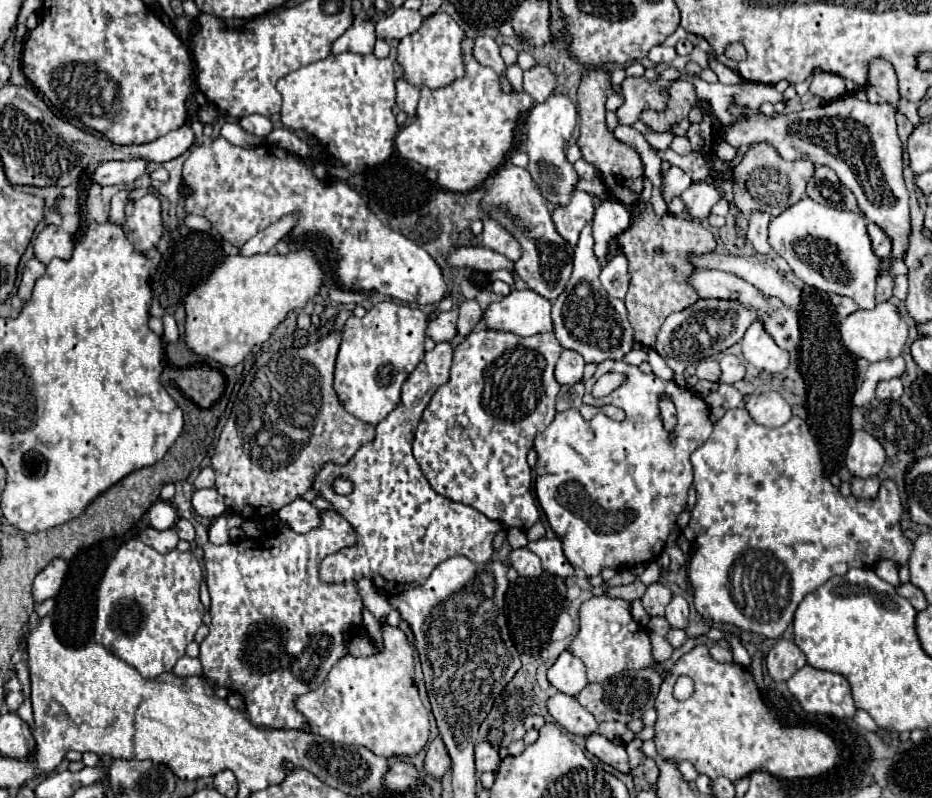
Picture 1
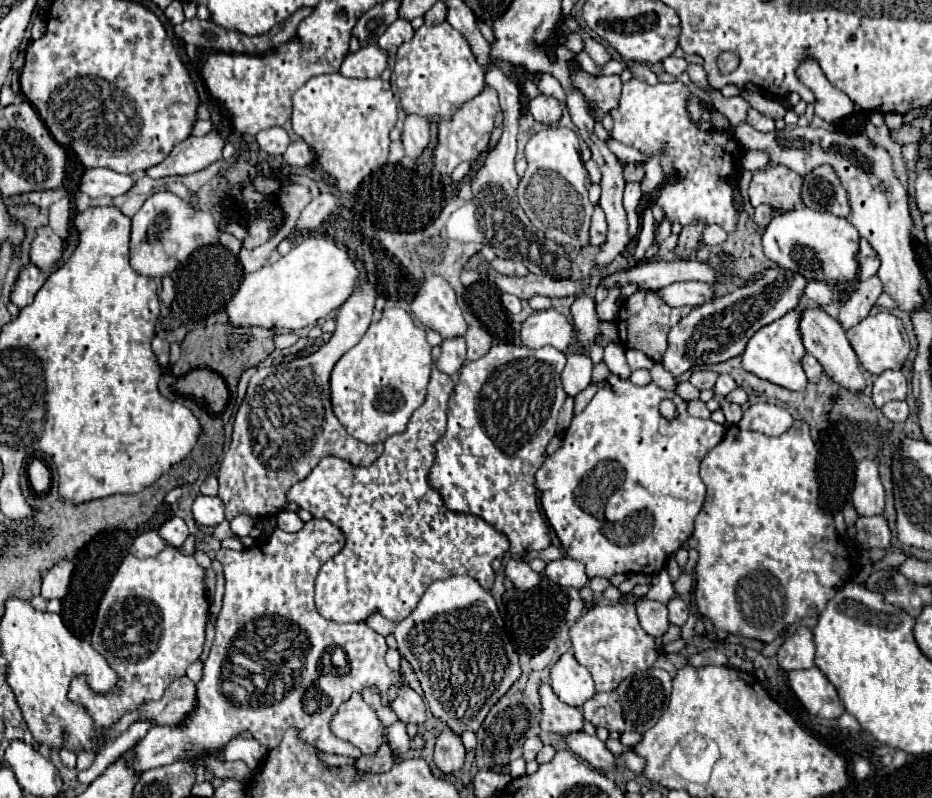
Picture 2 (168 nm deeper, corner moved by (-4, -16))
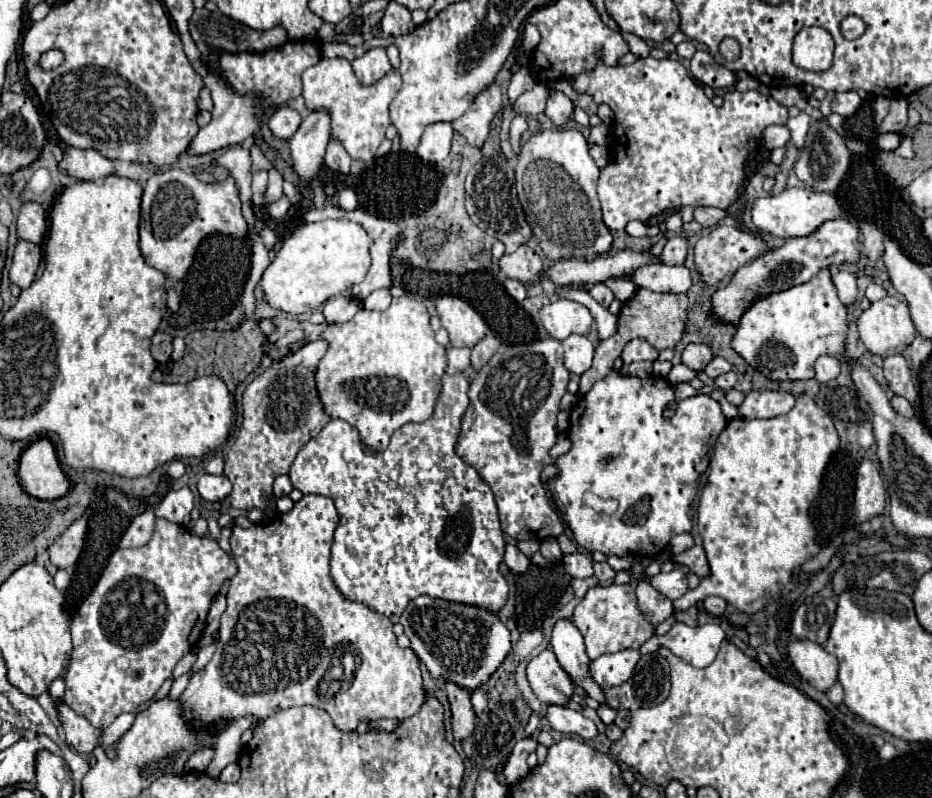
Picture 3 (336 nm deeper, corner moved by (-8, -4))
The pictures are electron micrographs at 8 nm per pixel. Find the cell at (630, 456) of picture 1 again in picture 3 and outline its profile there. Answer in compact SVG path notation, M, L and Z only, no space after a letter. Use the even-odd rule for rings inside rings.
M613 370L603 380L599 380L571 412L569 438L573 448L557 458L555 464L559 466L561 474L549 482L549 490L579 546L587 548L589 552L601 550L607 556L643 554L657 558L675 534L691 530L691 502L697 494L697 480L709 466L707 452L713 438L719 436L725 428L725 416L717 400L707 394L697 394L679 400L675 404L675 414L665 418L663 410L675 400L673 386L661 376L649 376L641 380L637 376L619 374ZM587 490L599 494L601 498L615 498L619 502L617 510L613 514L603 514L585 502L579 502Z

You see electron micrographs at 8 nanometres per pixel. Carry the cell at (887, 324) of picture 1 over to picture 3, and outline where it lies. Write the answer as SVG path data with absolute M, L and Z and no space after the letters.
M895 296L873 302L861 314L857 326L867 350L881 358L901 352L915 338L909 308Z

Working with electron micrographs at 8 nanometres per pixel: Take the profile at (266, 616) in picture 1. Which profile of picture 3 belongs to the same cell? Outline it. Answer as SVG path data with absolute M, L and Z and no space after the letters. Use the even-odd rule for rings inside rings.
M307 494L303 496L299 502L295 502L293 510L289 510L287 514L281 514L275 522L267 524L267 526L261 526L261 524L253 524L249 528L241 528L241 526L235 526L233 528L233 534L231 534L231 554L233 558L237 560L237 566L239 566L239 572L237 576L231 578L229 582L229 592L227 592L227 610L223 612L223 618L221 618L221 628L219 628L219 640L217 640L217 650L211 658L211 662L199 670L187 690L181 694L181 702L183 702L183 708L185 708L185 718L187 718L187 724L191 724L193 728L201 728L201 726L211 726L215 722L233 722L241 716L247 716L247 714L253 714L257 718L257 722L263 722L265 718L273 716L273 712L277 710L283 710L283 708L293 708L293 706L305 706L305 704L311 704L311 706L317 706L317 708L325 708L331 716L333 716L333 722L337 724L337 728L345 730L345 732L351 732L359 726L359 722L363 720L377 720L377 718L405 718L405 716L413 716L421 704L423 704L423 678L421 678L421 670L419 670L419 658L417 654L413 652L413 648L399 648L397 646L397 638L391 630L391 620L379 612L375 612L373 608L369 608L367 604L363 602L355 602L355 600L347 600L339 588L335 586L333 578L331 578L331 568L329 568L329 560L331 560L331 544L333 544L333 532L337 528L337 522L339 522L339 516L337 516L337 510L335 510L335 504L331 498L325 498L325 496L315 496L315 494ZM287 644L293 644L299 648L299 654L293 654L293 652L287 652ZM335 650L339 650L339 656L343 656L343 652L349 652L351 654L351 660L353 660L353 668L345 672L343 680L339 678L337 682L343 686L335 692L335 674L341 674L341 670L337 672L335 668L339 666L339 658L335 656Z

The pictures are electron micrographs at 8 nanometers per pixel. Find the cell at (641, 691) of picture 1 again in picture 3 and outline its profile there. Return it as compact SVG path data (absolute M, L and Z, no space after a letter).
M645 654L635 666L633 676L615 688L605 690L607 704L613 710L649 708L669 696L669 664L659 654Z

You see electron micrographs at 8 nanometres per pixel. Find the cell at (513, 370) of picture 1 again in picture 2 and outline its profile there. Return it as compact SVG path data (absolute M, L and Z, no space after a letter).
M501 342L493 344L485 356L481 356L479 360L473 360L473 362L465 362L465 366L461 368L459 380L457 380L457 384L453 388L453 394L449 398L449 404L447 404L447 430L435 442L435 460L433 460L433 466L429 470L429 486L441 494L447 510L479 516L487 524L491 524L495 530L503 532L509 538L509 542L511 542L511 552L515 552L519 556L523 556L527 552L533 552L533 550L543 550L543 548L547 548L551 544L549 526L543 520L543 516L539 512L539 506L537 506L535 472L539 470L539 466L545 460L545 448L547 448L549 440L555 436L555 432L557 432L557 414L559 414L559 408L563 406L563 402L567 398L567 394L563 392L561 380L559 380L559 374L563 372L563 368L565 368L565 354L559 352L559 350L555 350L555 348L545 346L545 348L539 348L539 350L531 350L531 348L515 346L515 344L501 344Z

